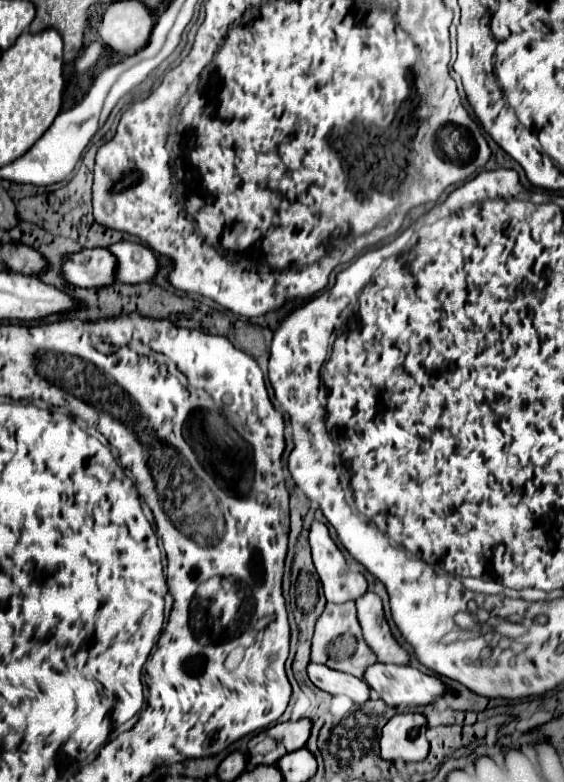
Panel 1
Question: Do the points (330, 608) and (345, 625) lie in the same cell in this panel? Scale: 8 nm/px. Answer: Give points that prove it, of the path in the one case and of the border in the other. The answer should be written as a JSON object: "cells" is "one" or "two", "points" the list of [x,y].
{"cells":"one","points":[[336,610]]}

